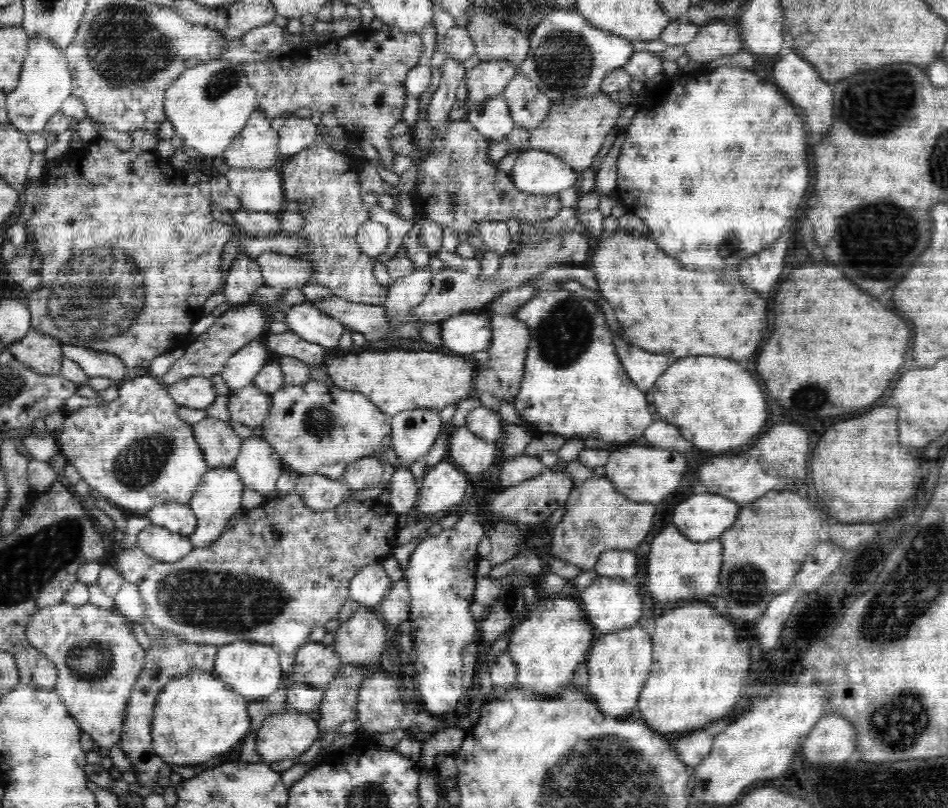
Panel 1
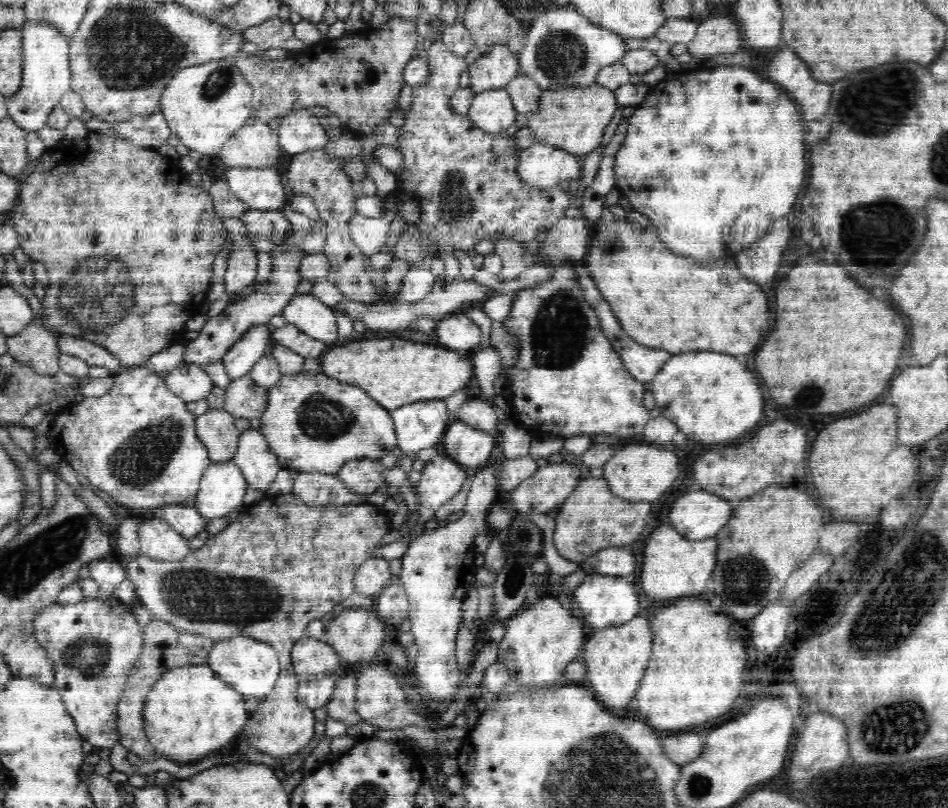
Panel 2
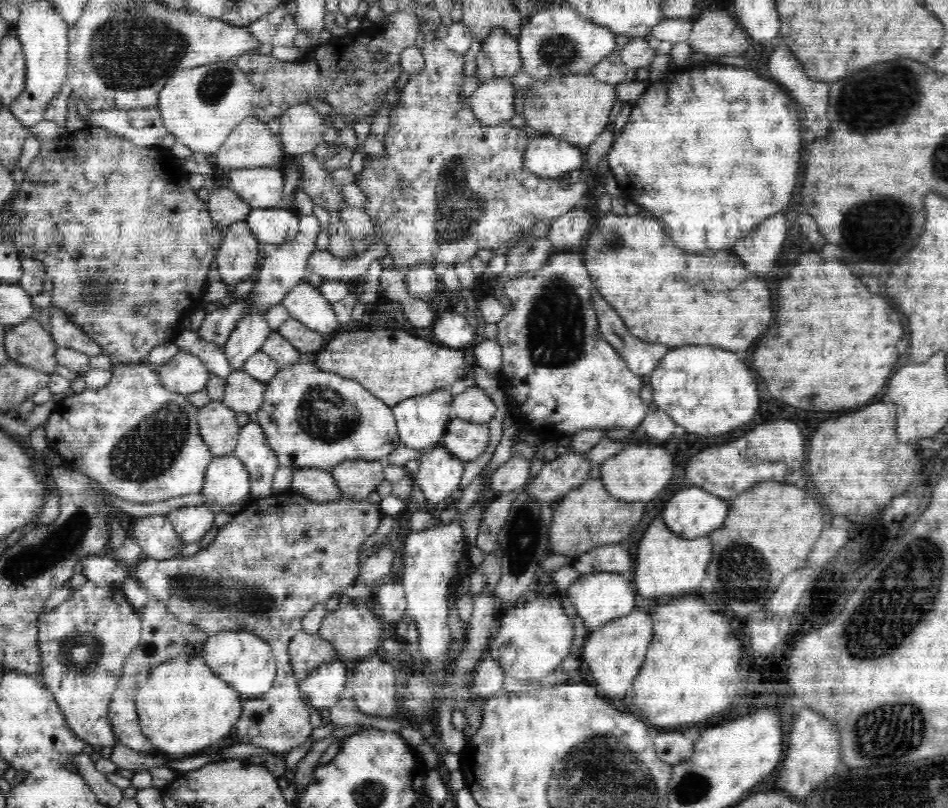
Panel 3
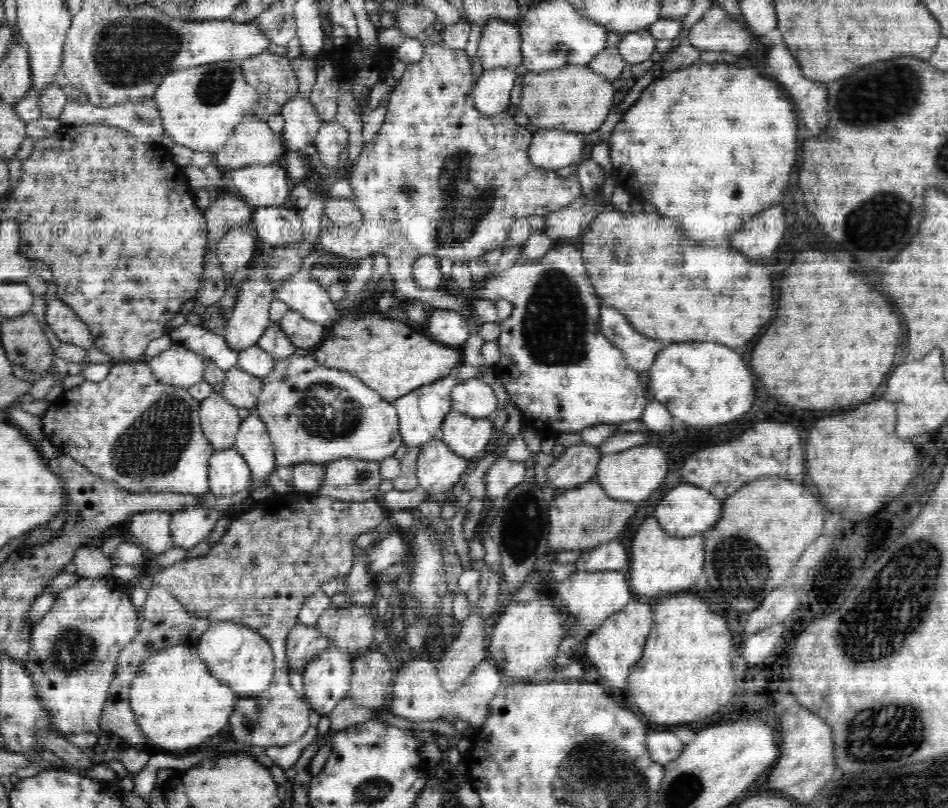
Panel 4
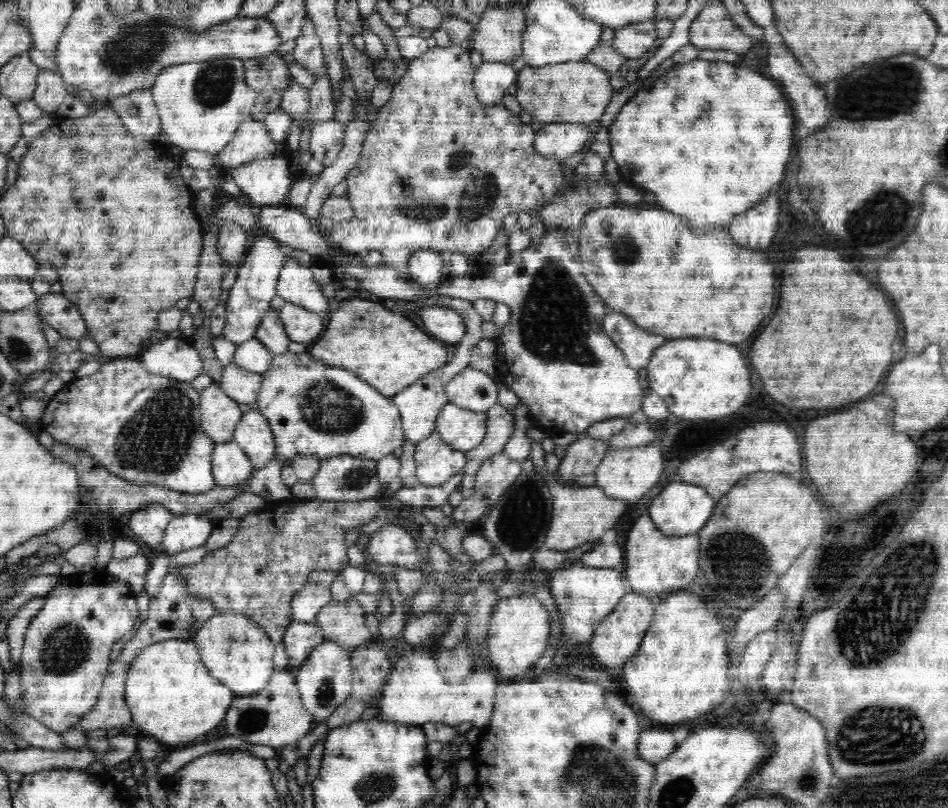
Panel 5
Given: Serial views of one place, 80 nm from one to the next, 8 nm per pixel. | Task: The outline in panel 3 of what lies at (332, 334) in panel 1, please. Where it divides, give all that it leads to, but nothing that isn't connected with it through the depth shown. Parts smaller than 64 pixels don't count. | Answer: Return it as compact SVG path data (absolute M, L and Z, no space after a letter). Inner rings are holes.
M302 280L289 290L282 304L288 310L289 316L299 320L306 328L319 332L323 337L336 332L336 312L318 287L312 287Z

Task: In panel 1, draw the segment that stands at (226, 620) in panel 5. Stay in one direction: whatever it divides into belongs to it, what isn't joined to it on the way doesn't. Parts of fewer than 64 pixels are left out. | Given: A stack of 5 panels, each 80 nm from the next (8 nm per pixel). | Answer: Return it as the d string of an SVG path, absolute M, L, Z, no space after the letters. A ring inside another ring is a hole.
M232 641L218 647L214 658L215 675L229 684L238 694L250 700L263 700L280 688L283 680L278 653L269 644L256 641Z

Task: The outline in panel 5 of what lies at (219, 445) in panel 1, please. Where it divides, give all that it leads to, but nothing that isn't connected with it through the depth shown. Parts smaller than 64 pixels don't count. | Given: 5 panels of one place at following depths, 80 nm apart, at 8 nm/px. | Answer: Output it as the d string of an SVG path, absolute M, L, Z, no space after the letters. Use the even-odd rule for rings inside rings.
M212 382L200 395L200 413L203 432L222 444L234 440L236 426L242 419L239 404L224 393L220 384Z

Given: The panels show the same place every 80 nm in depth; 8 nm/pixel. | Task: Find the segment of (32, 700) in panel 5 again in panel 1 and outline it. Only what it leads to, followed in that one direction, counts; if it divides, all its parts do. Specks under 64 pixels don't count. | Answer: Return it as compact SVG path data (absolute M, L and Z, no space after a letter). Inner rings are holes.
M64 602L35 612L27 622L27 641L55 664L57 680L53 688L58 696L80 725L80 730L90 734L94 744L109 749L121 740L128 700L146 664L146 651L132 635L126 621L132 623L116 607L104 609L90 603L74 606Z

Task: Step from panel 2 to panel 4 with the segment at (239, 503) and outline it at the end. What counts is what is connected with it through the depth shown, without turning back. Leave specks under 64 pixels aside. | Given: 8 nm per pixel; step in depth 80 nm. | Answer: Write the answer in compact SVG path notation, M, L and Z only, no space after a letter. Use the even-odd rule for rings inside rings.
M217 449L209 464L209 491L217 497L234 496L248 488L252 472L239 449Z

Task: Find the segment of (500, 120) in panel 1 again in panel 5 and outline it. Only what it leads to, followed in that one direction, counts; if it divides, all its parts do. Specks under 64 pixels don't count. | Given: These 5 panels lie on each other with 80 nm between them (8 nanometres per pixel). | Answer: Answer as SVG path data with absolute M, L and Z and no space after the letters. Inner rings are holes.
M483 62L476 70L473 88L482 104L500 104L516 80L517 73L509 63Z

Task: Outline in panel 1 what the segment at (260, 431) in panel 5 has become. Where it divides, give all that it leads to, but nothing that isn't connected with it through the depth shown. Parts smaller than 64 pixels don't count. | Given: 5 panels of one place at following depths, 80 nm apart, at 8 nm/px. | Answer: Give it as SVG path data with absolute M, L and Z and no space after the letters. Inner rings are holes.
M254 436L242 442L234 468L246 488L264 496L275 490L278 478L286 470L272 445L264 438Z

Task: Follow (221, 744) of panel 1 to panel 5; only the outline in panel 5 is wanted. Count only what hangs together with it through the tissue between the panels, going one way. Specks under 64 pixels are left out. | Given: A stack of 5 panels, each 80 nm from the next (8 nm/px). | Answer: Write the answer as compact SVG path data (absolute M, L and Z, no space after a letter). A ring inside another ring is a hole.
M170 638L145 645L128 669L124 682L125 699L133 728L172 749L191 745L214 730L224 720L236 696L231 688L208 674L192 640Z

